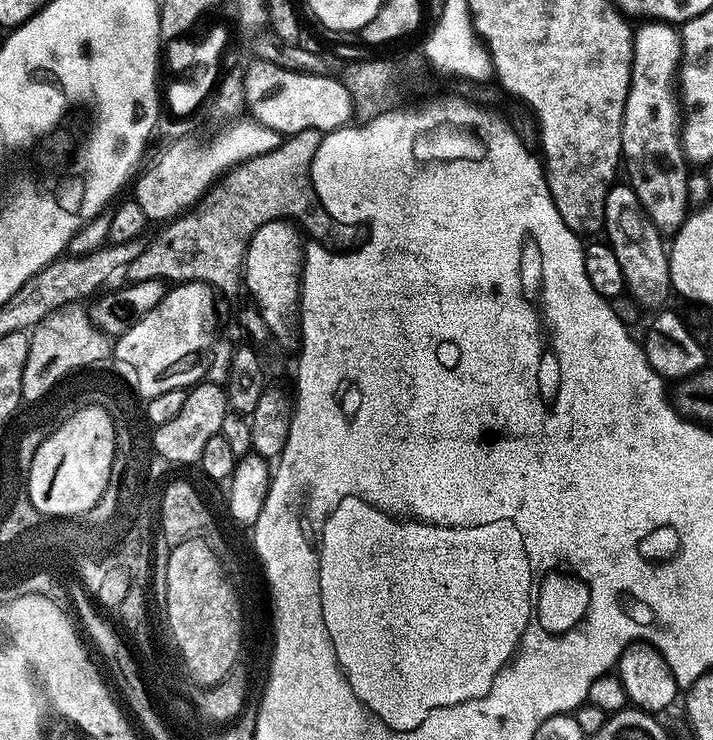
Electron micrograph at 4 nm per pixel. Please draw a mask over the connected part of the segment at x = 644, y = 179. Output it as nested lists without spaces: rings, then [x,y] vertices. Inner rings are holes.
[[[644,22],[635,29],[632,38],[632,73],[626,94],[622,118],[622,160],[628,164],[630,186],[638,194],[646,214],[661,233],[672,234],[684,223],[690,209],[687,202],[687,180],[690,173],[680,147],[682,114],[678,112],[678,94],[674,83],[680,64],[680,34],[673,25],[663,22]]]

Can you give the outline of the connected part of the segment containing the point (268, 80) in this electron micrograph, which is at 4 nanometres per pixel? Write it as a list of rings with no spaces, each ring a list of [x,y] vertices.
[[[261,58],[253,59],[252,62],[252,65],[244,68],[245,105],[251,119],[257,124],[281,134],[301,132],[307,128],[314,128],[321,134],[327,134],[345,127],[351,121],[348,119],[353,119],[352,99],[344,86],[343,79],[336,77],[335,80],[335,75],[332,74],[313,76],[311,72],[292,71]]]

